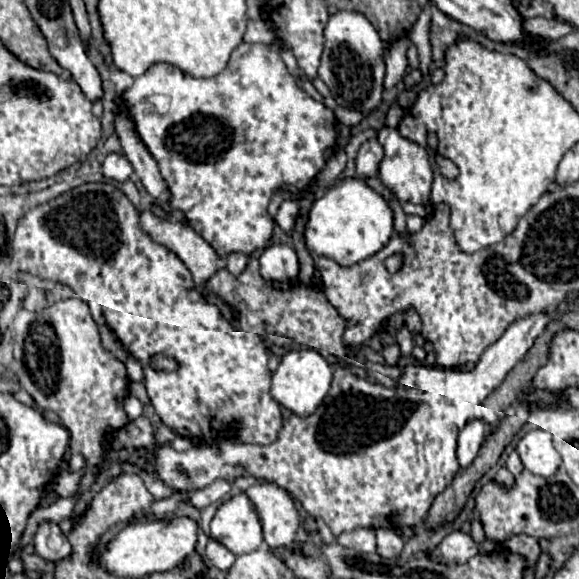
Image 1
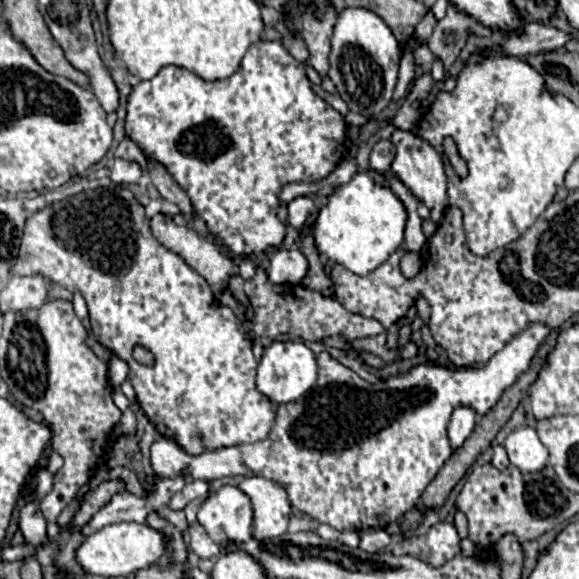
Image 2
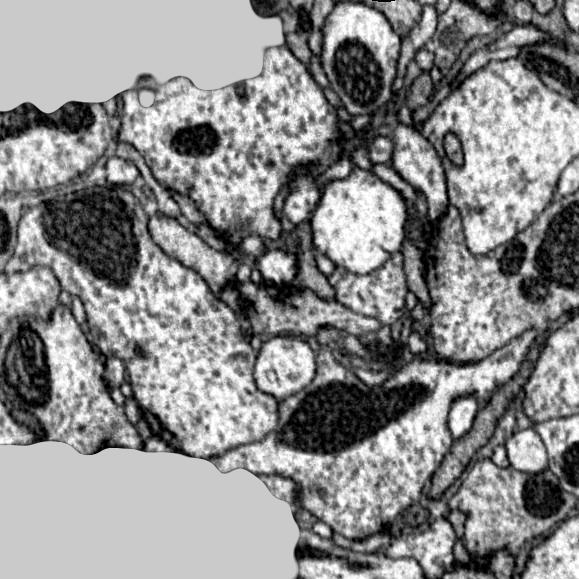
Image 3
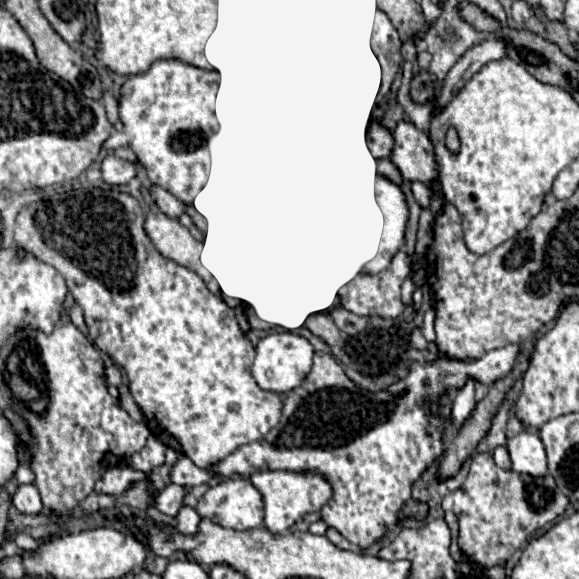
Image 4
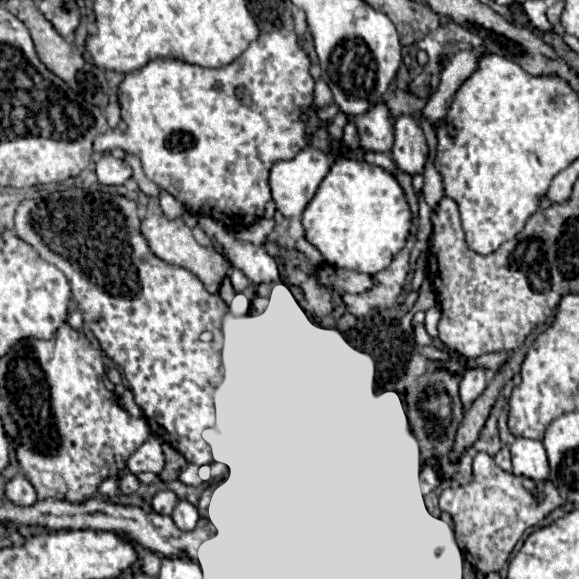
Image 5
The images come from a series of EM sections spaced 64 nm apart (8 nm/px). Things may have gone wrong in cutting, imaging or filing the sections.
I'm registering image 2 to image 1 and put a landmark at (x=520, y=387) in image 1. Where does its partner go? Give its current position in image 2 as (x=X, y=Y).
(x=533, y=391)

